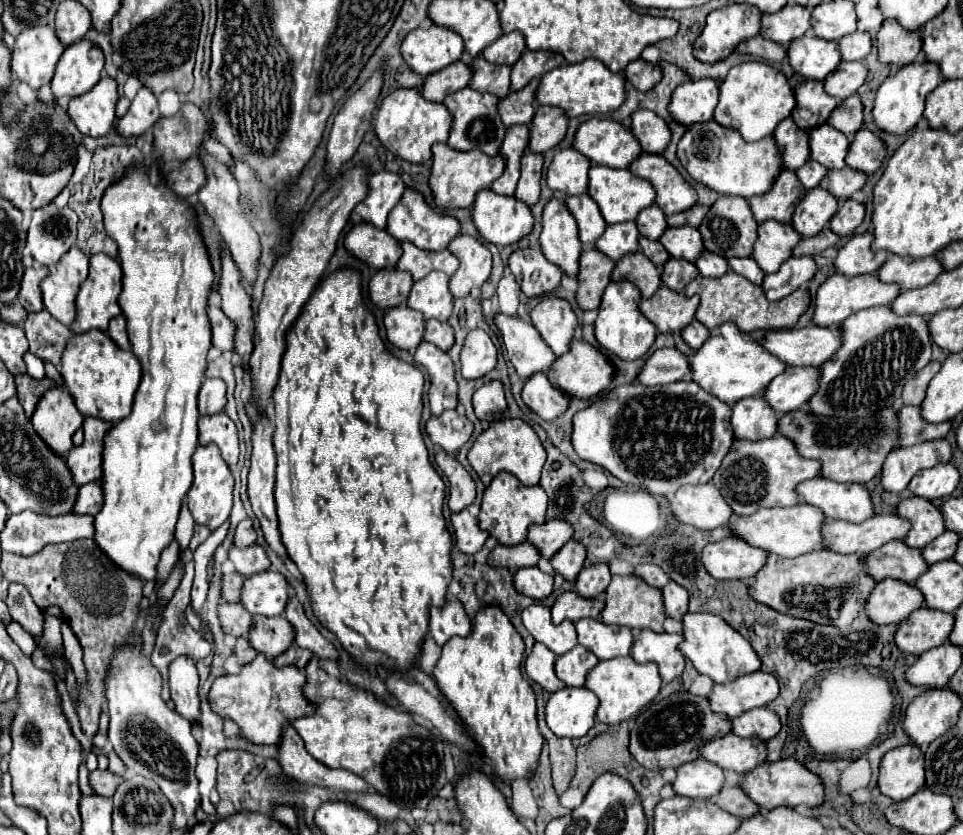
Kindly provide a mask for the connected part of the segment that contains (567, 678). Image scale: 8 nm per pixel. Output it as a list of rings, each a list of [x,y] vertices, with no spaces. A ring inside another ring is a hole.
[[[576,645],[566,655],[560,655],[556,659],[556,675],[560,681],[564,681],[568,687],[582,687],[586,673],[596,667],[598,659],[596,655],[588,653],[584,647]]]

